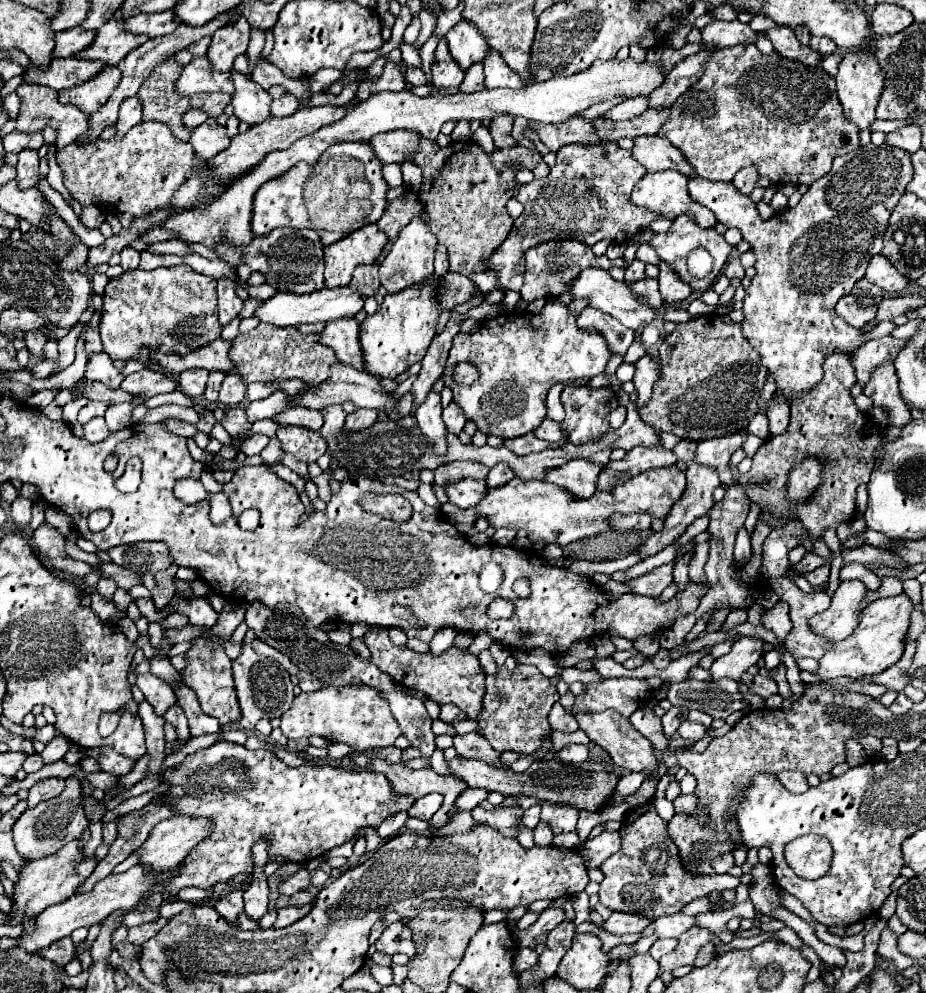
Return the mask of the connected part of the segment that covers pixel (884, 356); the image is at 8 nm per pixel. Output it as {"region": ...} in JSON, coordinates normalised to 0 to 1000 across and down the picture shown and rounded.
{"region":[[[959,336],[959,338],[946,340],[946,342],[937,342],[924,354],[920,354],[920,367],[924,373],[927,387],[933,391],[937,387],[937,383],[942,381],[942,375],[950,367],[965,365],[968,354],[972,354],[972,350],[976,350],[976,346],[981,346],[981,342],[972,342],[972,340],[965,340]]]}

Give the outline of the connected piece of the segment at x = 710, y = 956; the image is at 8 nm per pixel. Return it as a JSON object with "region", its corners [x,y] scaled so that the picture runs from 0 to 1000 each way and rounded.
{"region":[[[769,949],[761,951],[754,959],[752,967],[749,968],[749,973],[758,974],[766,971],[772,964],[772,952]]]}

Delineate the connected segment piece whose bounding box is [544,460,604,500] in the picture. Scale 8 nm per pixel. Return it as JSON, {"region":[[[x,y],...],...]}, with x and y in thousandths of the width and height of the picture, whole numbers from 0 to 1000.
{"region":[[[616,463],[605,471],[594,471],[594,475],[587,477],[587,485],[594,485],[613,495],[620,495],[620,499],[626,499],[629,504],[641,497],[644,479],[648,477],[650,471],[652,469],[639,467],[633,463]]]}

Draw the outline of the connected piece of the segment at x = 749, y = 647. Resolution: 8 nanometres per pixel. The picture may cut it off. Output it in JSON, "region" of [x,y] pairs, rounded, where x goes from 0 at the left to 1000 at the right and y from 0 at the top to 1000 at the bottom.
{"region":[[[801,640],[797,647],[793,647],[788,659],[771,665],[767,673],[767,685],[778,685],[778,683],[790,683],[799,687],[801,679],[821,665],[823,661],[823,645],[821,642],[810,642]]]}

